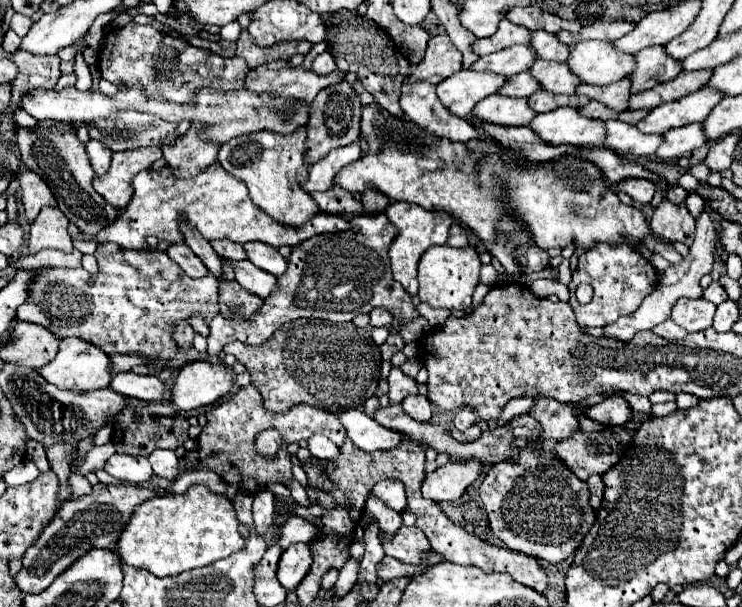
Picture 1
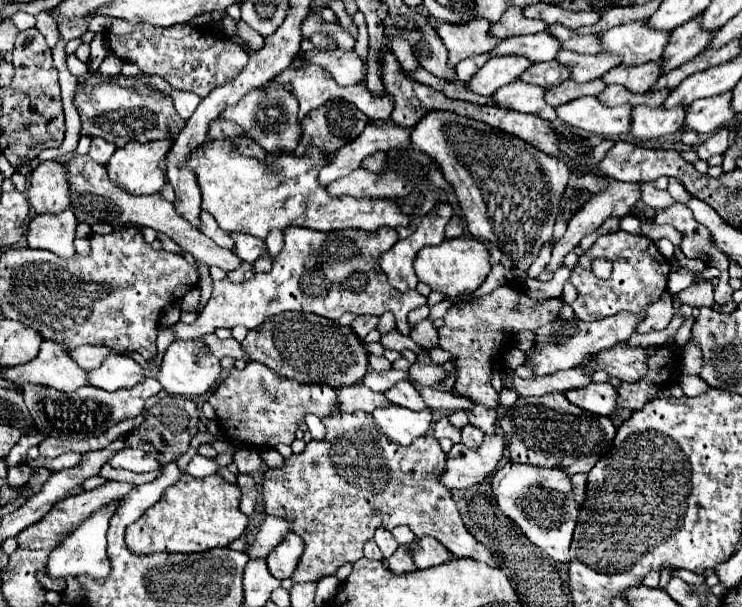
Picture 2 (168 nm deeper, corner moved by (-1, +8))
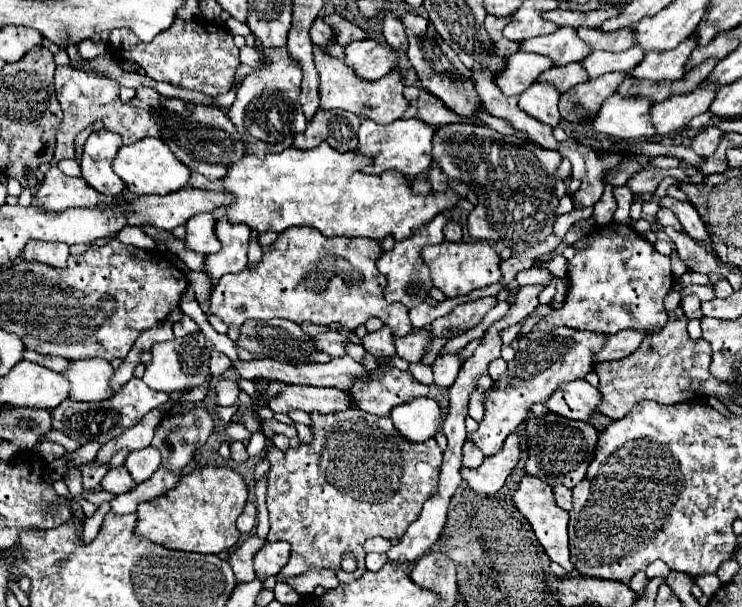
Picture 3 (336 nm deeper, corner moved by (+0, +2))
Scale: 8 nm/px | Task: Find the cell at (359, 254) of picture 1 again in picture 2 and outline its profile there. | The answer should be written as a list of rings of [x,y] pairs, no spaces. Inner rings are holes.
[[[287,228],[285,246],[273,258],[273,270],[267,274],[255,274],[253,280],[243,284],[229,284],[229,280],[215,282],[213,296],[205,304],[195,324],[177,322],[175,330],[179,338],[199,338],[211,334],[217,328],[245,326],[249,330],[259,328],[267,318],[297,310],[313,312],[331,320],[343,316],[343,312],[361,314],[383,314],[391,310],[397,318],[397,330],[407,336],[411,332],[407,314],[415,308],[425,306],[425,296],[417,290],[399,292],[391,288],[387,276],[379,266],[379,258],[397,240],[395,228],[379,228],[377,232],[359,232],[349,228],[343,232],[311,232],[309,228]]]

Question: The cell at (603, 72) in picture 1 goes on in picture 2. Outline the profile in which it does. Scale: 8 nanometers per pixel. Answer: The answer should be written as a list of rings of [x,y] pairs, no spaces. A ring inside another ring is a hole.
[[[631,22],[609,28],[601,34],[601,48],[621,58],[623,66],[639,66],[659,60],[667,44],[669,32],[649,30],[645,22]]]

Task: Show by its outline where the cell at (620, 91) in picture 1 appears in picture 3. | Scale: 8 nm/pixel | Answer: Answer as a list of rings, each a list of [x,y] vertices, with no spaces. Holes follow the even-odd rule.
[[[694,34],[686,40],[682,40],[674,50],[666,50],[662,54],[650,52],[646,54],[644,62],[638,64],[628,76],[634,76],[638,80],[650,80],[650,82],[664,82],[664,80],[678,80],[686,72],[686,62],[692,54],[692,50],[698,46]]]

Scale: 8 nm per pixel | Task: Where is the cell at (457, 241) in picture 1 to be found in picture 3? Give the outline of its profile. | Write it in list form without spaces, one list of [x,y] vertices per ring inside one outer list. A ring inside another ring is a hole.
[[[446,222],[444,226],[444,238],[448,242],[460,242],[462,240],[462,228],[456,222]]]

